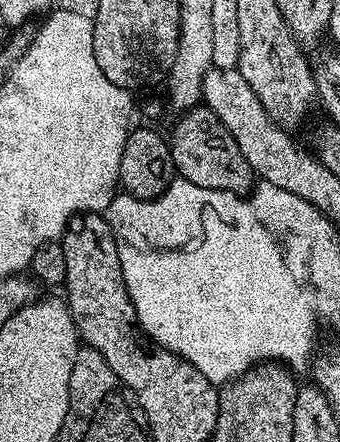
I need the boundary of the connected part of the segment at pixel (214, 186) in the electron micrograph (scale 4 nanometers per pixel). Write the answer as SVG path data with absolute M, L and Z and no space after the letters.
M197 105L179 116L176 128L170 134L172 164L176 166L176 175L190 181L194 187L207 191L230 191L244 193L254 180L252 166L242 157L238 141L218 121L216 114L209 107Z

